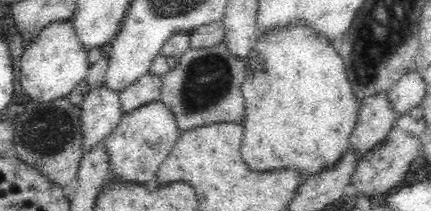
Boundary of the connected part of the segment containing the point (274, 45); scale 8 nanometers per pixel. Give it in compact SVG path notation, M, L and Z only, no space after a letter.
M290 25L288 29L280 33L274 33L273 36L261 36L258 38L256 46L251 50L249 57L245 60L246 79L242 83L241 91L245 102L245 116L243 117L242 140L240 154L242 161L246 163L246 168L251 173L270 174L280 169L292 169L299 175L299 183L302 184L310 176L318 176L323 170L332 168L350 149L350 137L357 123L358 102L354 98L354 91L350 88L350 81L346 76L346 69L342 62L342 57L338 52L328 46L322 37L314 37L306 25Z

